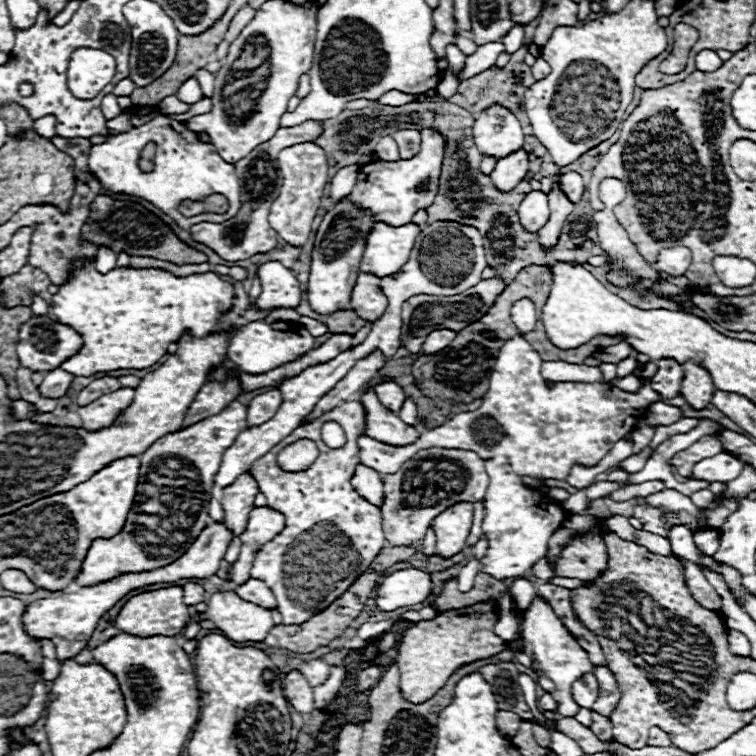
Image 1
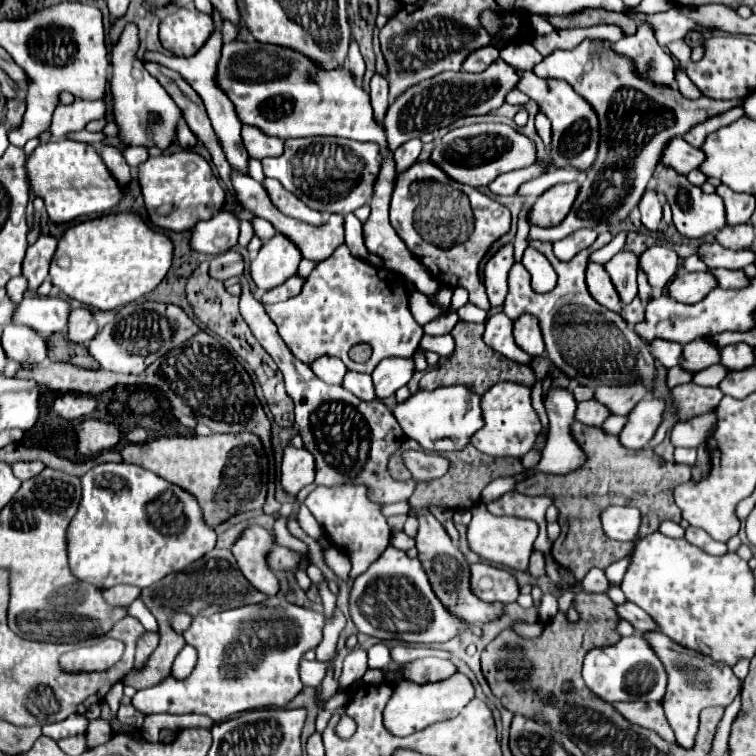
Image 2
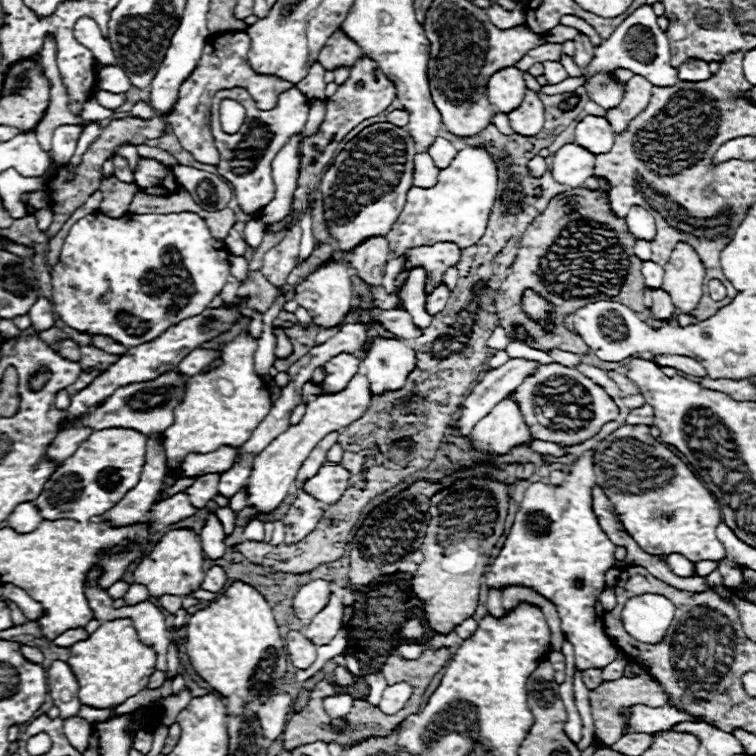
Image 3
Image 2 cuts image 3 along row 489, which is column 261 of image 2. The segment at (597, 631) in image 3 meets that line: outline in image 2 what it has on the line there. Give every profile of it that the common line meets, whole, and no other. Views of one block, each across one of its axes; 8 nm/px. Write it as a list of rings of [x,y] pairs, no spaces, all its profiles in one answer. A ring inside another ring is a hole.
[[[250,526],[232,548],[232,554],[244,578],[266,596],[274,596],[278,592],[278,580],[266,566],[266,552],[270,544],[274,544],[274,536],[270,536],[268,530]]]

